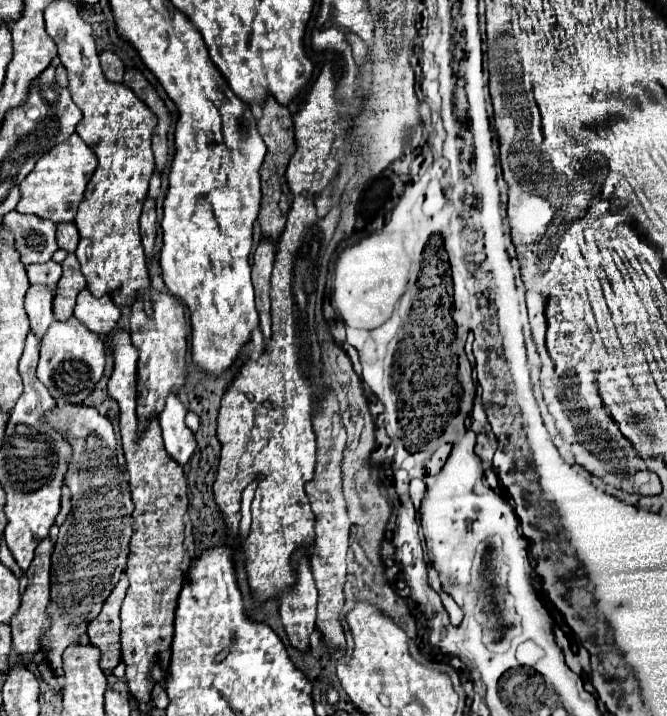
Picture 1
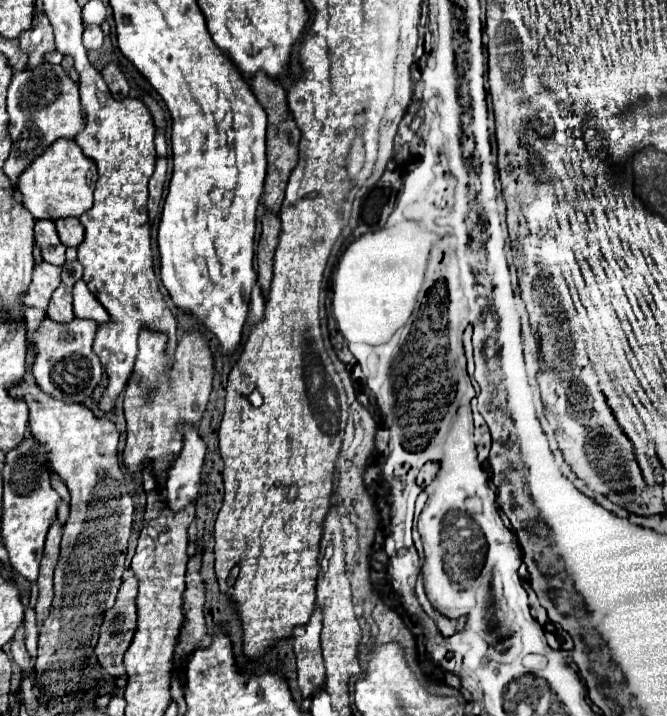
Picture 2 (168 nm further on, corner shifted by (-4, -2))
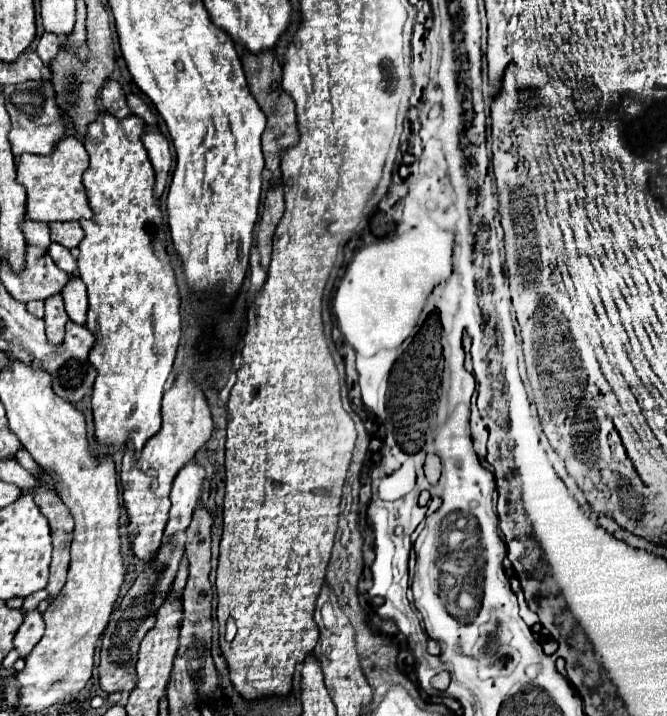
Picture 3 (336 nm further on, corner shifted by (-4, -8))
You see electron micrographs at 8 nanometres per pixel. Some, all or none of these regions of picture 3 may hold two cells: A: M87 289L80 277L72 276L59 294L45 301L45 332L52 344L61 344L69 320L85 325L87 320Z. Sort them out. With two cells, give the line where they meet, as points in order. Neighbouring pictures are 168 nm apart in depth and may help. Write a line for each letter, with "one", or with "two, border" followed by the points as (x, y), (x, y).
A: two, border (61, 292), (64, 308), (69, 319)

